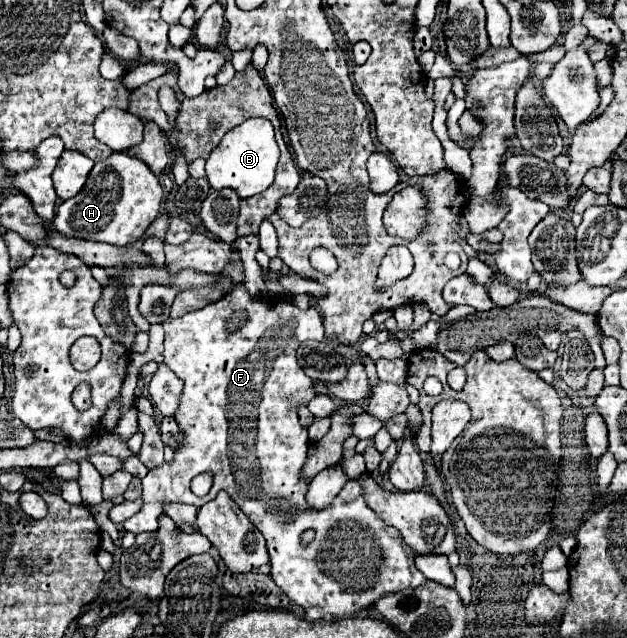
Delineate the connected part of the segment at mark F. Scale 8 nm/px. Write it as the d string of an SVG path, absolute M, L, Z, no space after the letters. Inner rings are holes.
M236 285L220 301L188 311L182 319L166 319L162 327L166 331L164 365L168 365L184 381L180 407L174 419L184 429L186 441L184 449L176 453L173 462L164 462L162 467L150 469L142 479L142 509L122 523L124 531L132 531L134 535L154 531L156 519L164 513L166 501L202 507L214 499L220 489L224 489L264 535L270 553L270 577L296 605L304 607L308 621L322 619L324 615L350 617L362 607L372 605L378 595L426 583L426 577L414 567L414 555L406 547L400 531L386 525L362 499L358 479L347 482L326 509L314 511L306 505L304 493L310 481L300 477L300 469L308 455L308 431L298 421L298 407L308 405L318 391L314 379L310 379L296 363L296 349L308 339L324 341L322 317L314 307L300 311L296 305L282 299L252 301L250 295L246 295L246 289ZM238 311L246 313L246 321L238 329L228 331L226 323ZM200 473L210 473L214 479L206 497L196 497L190 491L190 479ZM304 529L316 531L316 539L308 547L300 545Z

